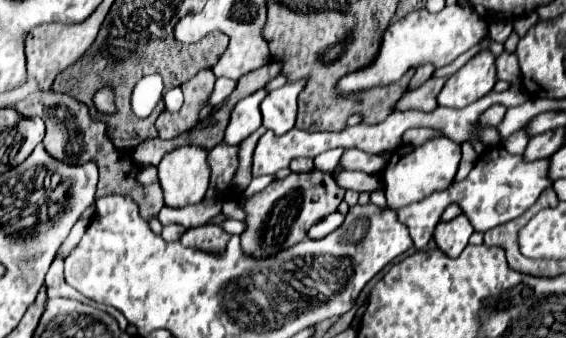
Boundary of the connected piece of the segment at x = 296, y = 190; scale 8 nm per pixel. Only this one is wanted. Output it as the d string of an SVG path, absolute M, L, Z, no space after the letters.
M311 170L305 174L291 174L283 180L275 180L269 188L243 200L245 230L241 232L241 248L251 258L269 258L281 250L287 250L307 238L313 224L333 214L343 202L345 190L339 188L331 174Z

